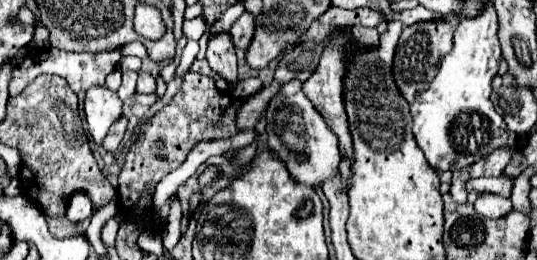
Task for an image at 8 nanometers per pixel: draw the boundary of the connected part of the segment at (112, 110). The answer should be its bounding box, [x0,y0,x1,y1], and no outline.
[84,85,122,147]

